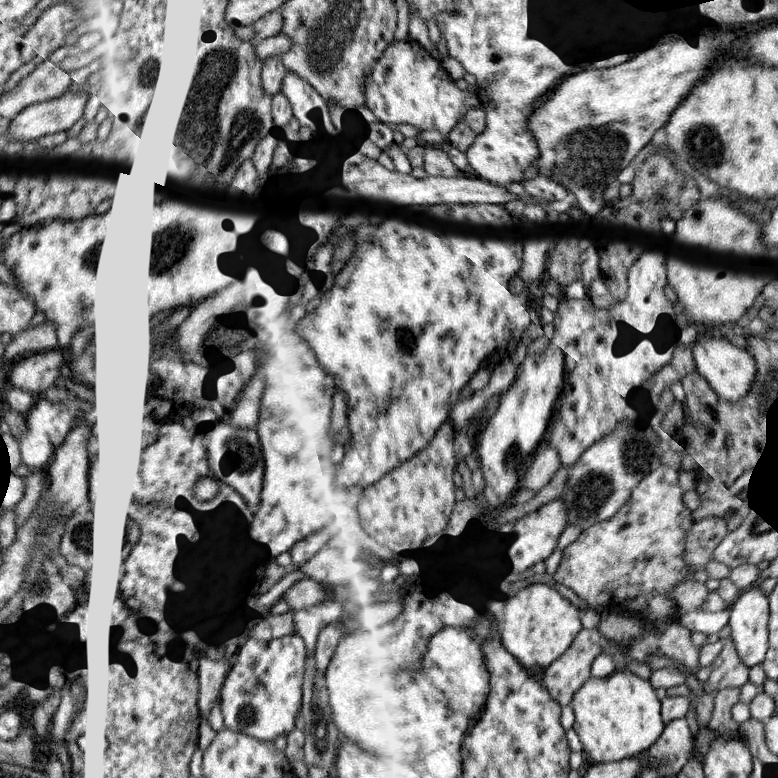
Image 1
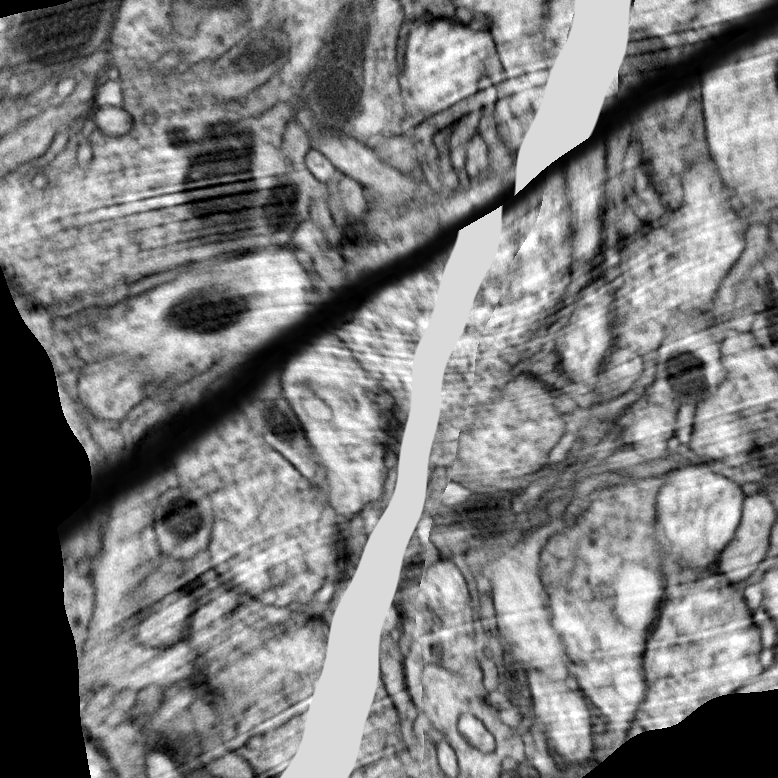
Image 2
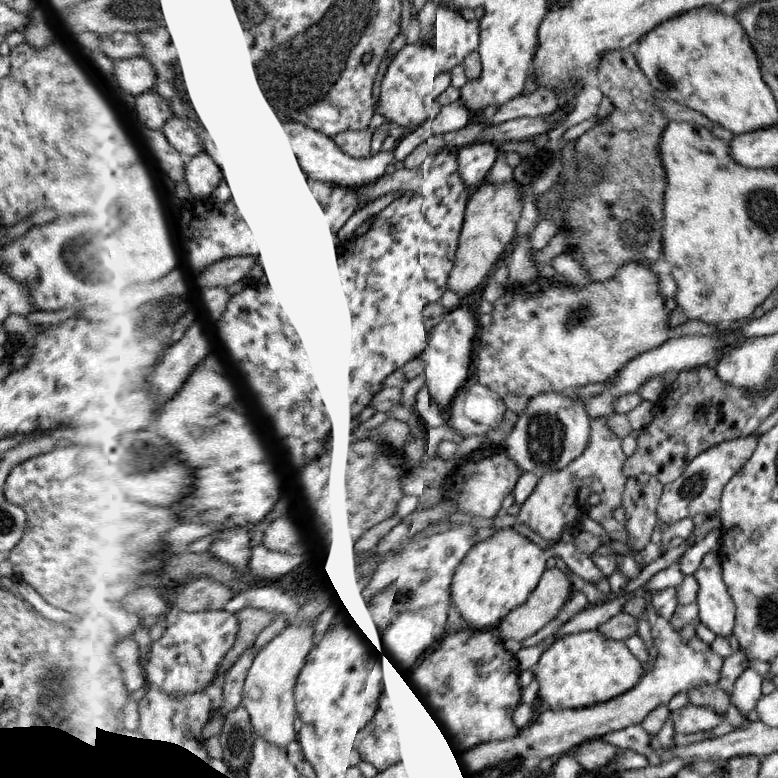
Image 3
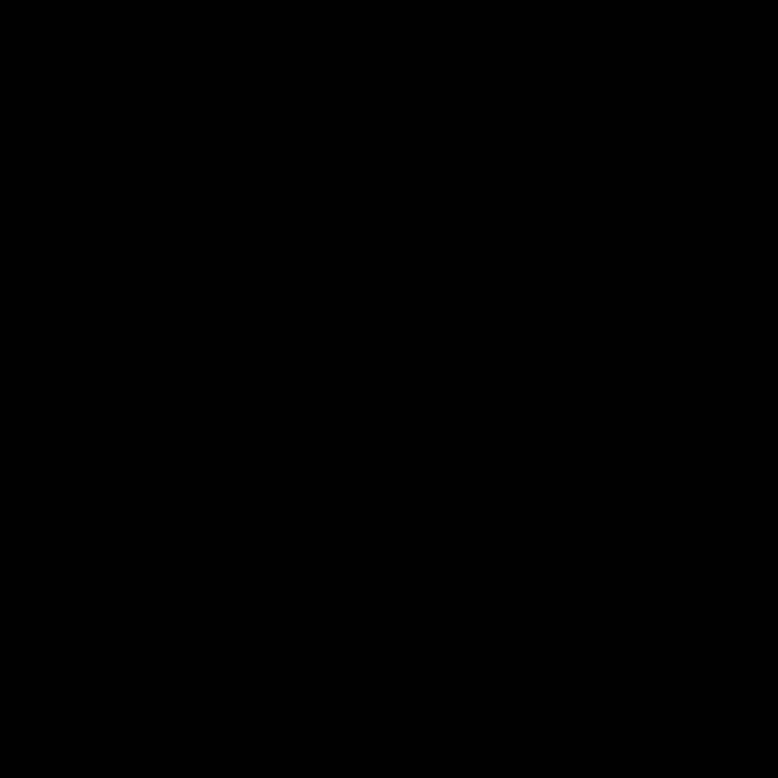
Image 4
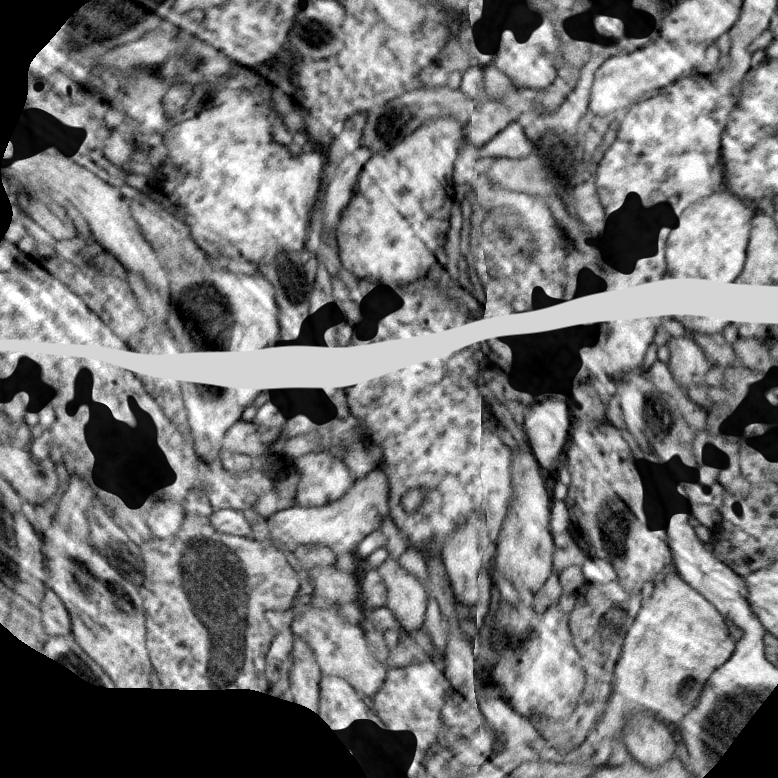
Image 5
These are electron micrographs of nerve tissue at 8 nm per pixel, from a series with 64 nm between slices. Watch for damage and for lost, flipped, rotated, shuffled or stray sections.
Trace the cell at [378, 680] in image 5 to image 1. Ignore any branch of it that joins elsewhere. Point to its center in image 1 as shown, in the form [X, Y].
[413, 87]

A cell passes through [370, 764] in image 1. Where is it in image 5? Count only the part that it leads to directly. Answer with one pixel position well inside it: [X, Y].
[702, 18]

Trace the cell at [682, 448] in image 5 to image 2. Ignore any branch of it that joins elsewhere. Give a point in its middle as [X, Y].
[688, 363]

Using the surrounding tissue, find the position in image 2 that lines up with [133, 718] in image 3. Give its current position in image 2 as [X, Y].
[414, 745]

